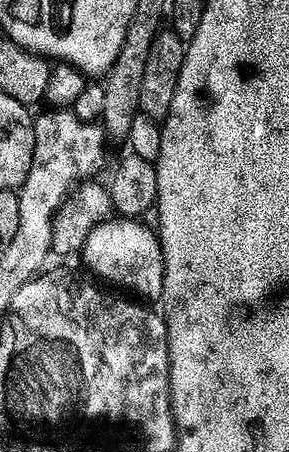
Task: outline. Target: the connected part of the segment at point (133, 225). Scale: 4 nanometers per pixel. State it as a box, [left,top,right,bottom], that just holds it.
[81,219,165,301]

